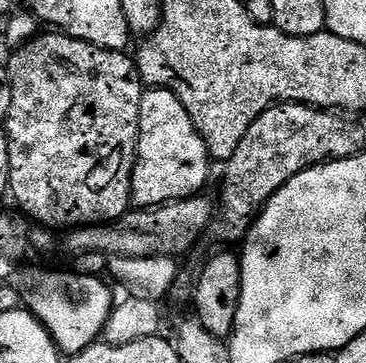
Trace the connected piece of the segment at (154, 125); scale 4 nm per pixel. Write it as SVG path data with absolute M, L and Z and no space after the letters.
M145 88L140 104L140 141L132 172L132 205L155 207L197 196L208 181L208 165L206 143L178 95L168 89Z

